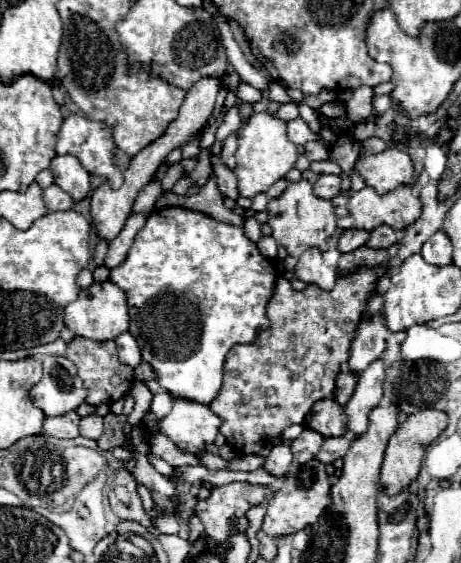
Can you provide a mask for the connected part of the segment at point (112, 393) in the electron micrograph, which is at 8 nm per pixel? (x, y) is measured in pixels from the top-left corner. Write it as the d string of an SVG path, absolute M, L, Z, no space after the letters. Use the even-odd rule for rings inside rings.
M75 337L71 343L67 343L65 357L77 365L83 387L87 389L85 401L93 407L111 405L113 401L119 401L133 387L133 369L117 359L117 345L113 341L91 341L85 337Z

